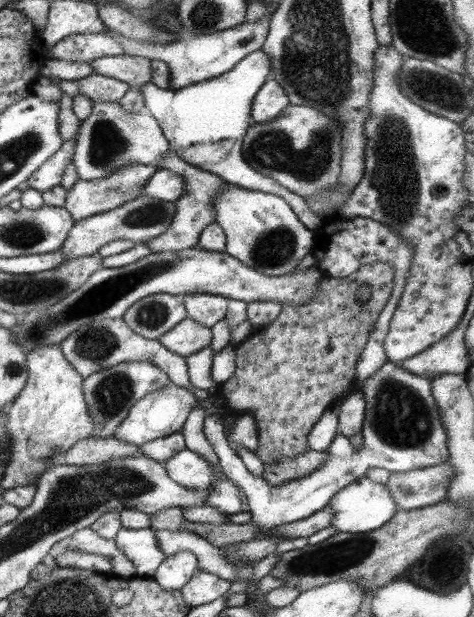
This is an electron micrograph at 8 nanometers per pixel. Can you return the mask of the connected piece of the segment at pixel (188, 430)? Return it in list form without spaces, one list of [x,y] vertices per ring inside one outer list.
[[[195,404],[195,406],[191,408],[191,412],[189,412],[185,419],[180,432],[184,438],[184,448],[203,457],[203,459],[209,463],[209,470],[214,472],[220,480],[225,480],[225,476],[220,472],[221,468],[219,468],[219,464],[217,464],[217,456],[215,456],[211,444],[207,442],[203,434],[203,419],[205,419],[205,417],[206,414],[199,404]]]

